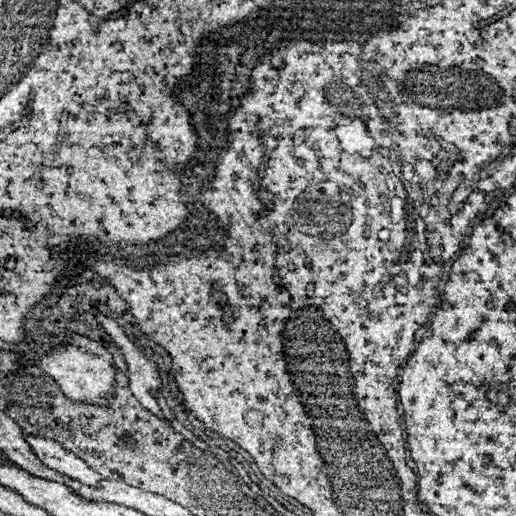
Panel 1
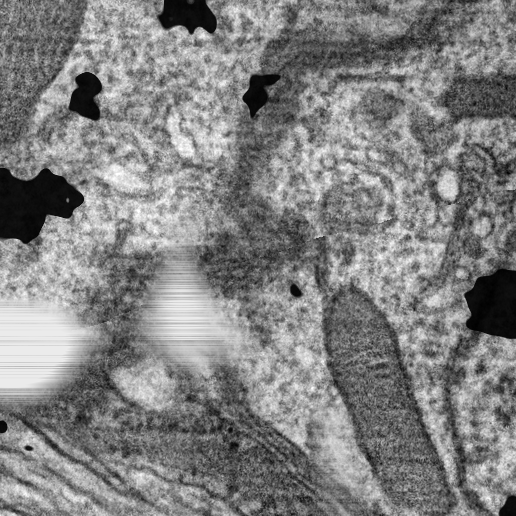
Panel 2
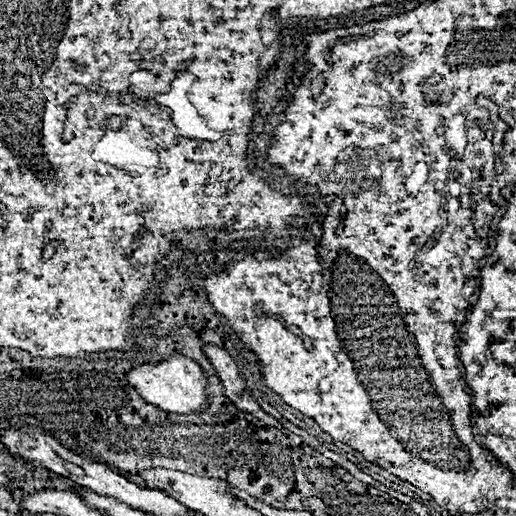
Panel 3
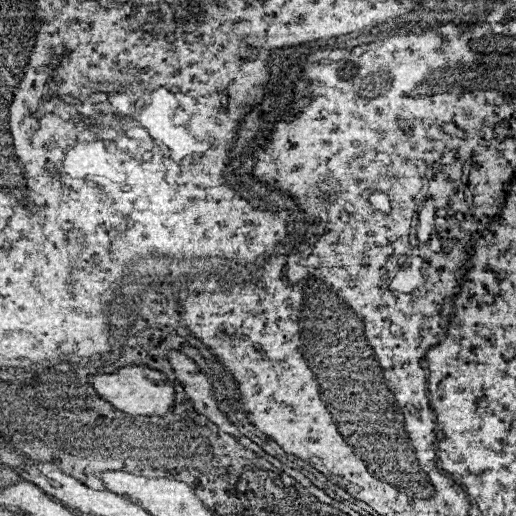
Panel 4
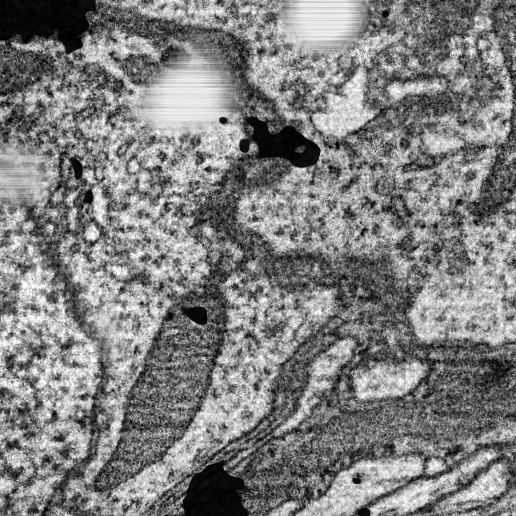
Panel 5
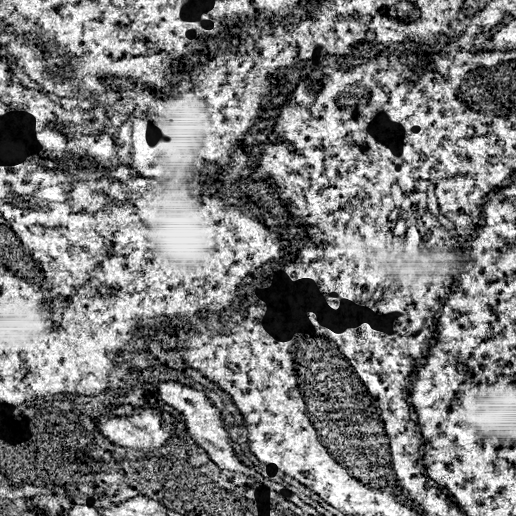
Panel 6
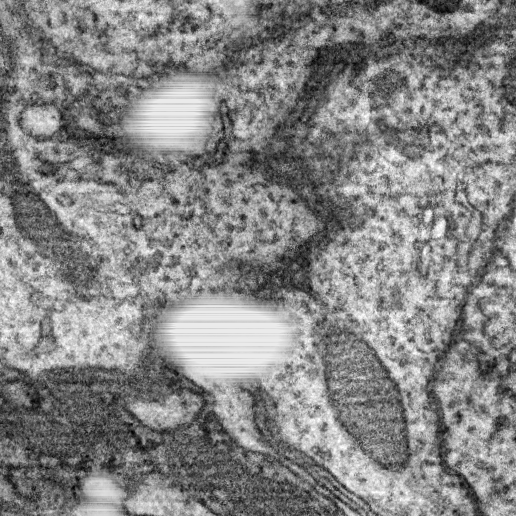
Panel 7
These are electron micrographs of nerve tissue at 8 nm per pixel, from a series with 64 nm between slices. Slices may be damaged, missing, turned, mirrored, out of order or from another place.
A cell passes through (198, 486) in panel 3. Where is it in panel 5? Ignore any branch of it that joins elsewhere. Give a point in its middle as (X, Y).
(354, 488)

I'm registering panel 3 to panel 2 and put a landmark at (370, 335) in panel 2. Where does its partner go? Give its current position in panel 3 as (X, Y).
(370, 299)

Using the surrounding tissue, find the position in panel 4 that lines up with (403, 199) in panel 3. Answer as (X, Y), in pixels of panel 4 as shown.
(372, 223)

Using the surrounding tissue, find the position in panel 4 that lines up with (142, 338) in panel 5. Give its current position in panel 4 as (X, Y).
(388, 351)

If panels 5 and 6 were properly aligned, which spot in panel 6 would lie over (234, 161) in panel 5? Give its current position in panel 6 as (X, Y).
(262, 195)

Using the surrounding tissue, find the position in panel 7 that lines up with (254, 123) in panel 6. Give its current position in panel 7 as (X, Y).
(287, 103)

